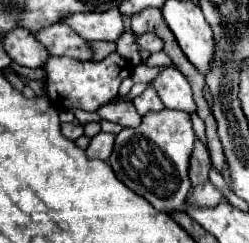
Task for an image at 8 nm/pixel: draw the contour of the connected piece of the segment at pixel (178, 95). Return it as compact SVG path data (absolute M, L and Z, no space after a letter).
M161 68L159 76L153 80L153 88L159 92L159 98L165 104L165 108L183 110L187 114L197 112L191 84L177 68Z

